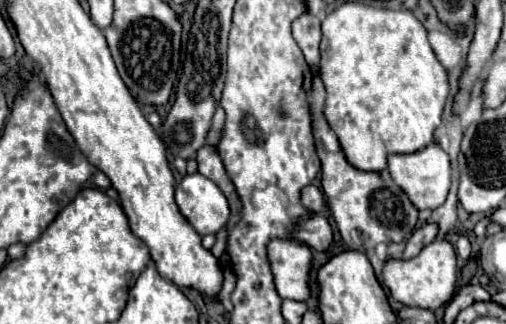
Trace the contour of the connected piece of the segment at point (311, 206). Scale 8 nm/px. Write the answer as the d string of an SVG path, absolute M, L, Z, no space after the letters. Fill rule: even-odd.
M307 185L307 187L301 189L301 203L303 203L305 209L309 209L313 213L319 213L325 205L325 197L315 185Z

